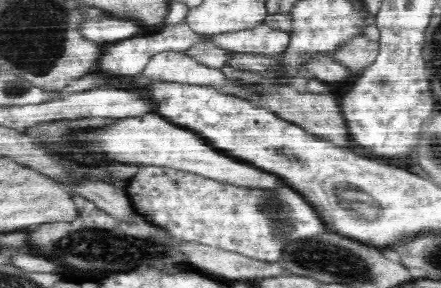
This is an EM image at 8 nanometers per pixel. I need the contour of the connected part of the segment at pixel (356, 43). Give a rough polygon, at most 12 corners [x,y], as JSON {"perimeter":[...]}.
{"perimeter":[[364,36],[330,56],[357,75],[374,63],[378,42]]}

